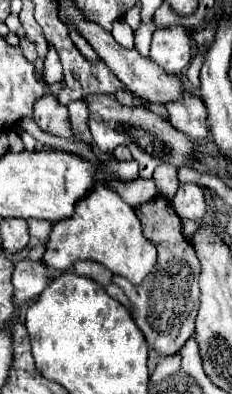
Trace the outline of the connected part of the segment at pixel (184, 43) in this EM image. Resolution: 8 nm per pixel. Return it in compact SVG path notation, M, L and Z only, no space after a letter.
M164 27L156 29L150 45L150 59L158 63L166 73L180 75L192 59L192 39L186 27Z

